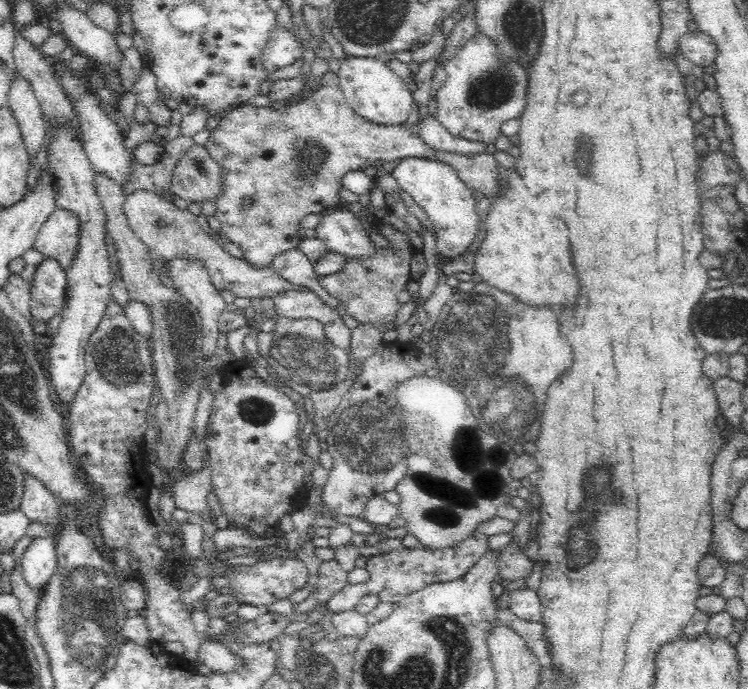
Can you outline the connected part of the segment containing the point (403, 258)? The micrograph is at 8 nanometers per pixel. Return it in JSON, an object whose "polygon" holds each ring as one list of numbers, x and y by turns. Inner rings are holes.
{"polygon":[[380,226,380,234,396,244,396,250,377,248,368,260,348,260,348,264,339,272,320,277,318,285,329,296,344,306,345,314,352,316,358,324,368,323,384,328,385,324,394,322,401,304,396,300,398,292,407,290,410,281,410,240,404,232,394,230,393,226]]}

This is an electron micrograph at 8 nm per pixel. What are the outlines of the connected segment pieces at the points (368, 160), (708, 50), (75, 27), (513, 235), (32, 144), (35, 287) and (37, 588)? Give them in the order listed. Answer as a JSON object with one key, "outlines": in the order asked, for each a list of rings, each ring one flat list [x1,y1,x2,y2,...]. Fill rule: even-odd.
{"outlines":[[[331,71,316,80,311,96,285,105,282,109,256,108,250,105,235,108,211,128,210,137,204,147,206,153,220,165,220,194,214,198,215,217,221,225,222,233,238,244,244,254,244,260,255,268,269,267,278,254,299,246,302,240,299,230,305,216,322,215,328,208,336,208,342,202,341,182,347,172,360,171,368,165,375,166,378,161,399,161,406,157,436,158,449,164,469,189,490,200,499,191,499,177,504,171,494,154,464,156,441,152,434,155,419,135,411,133,404,124,377,125,363,119,344,102,339,76],[245,198,251,198,252,202,245,204]],[[695,30,679,39,679,52,692,62,693,66,713,66,717,48,714,40,704,32]],[[59,8,55,18,62,24,63,36,78,54,119,71,124,53,116,44,115,36,94,25,86,14,76,9]],[[520,176,510,178,510,186,492,202,485,221,486,238,482,248,476,254,475,273,481,276,484,283,501,289,502,292,512,294,525,305,538,308,554,308,574,304,574,296,578,296,578,276,574,276,574,266,570,260,570,244,568,244,568,230,562,220,556,220,546,206,542,206,540,196,532,196,532,192,524,186]],[[13,74,13,81,7,98,7,106,22,131,28,154,34,156,44,140,44,119,33,88,20,74]],[[43,258,35,271,31,283,31,319,36,327,48,323,54,315,59,315,65,304,67,272,60,261]],[[54,535,32,538,22,554,22,574,40,599,50,576,56,572,57,556]]]}

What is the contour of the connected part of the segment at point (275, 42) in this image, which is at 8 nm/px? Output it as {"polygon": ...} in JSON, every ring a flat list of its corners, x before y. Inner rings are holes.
{"polygon":[[276,28,271,32,271,38,267,41,262,53,262,67,265,68,266,76,273,74,278,68,290,66,294,60,302,58,300,54,304,46,300,46,290,30]]}

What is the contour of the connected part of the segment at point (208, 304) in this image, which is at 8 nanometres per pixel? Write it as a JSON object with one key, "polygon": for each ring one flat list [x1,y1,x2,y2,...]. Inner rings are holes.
{"polygon":[[176,257,168,264,175,292,185,300,188,300,198,310,198,316,201,316,202,352,204,353,205,361,210,360,216,356,218,334,220,333,218,319,226,311,227,304,220,296,220,292,214,289,206,273,205,265,201,261,194,261,193,258]]}

